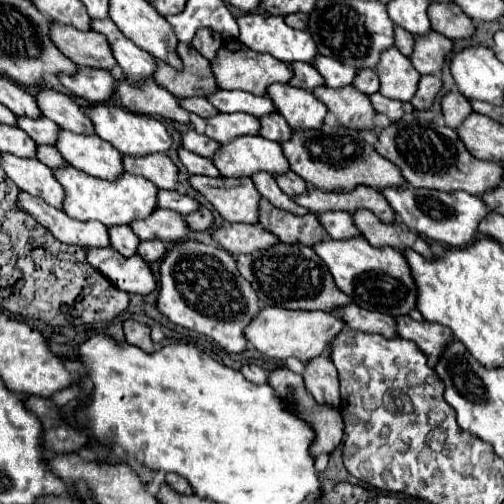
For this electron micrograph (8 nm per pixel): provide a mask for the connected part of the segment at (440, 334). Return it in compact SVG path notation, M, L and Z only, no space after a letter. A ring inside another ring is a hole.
M408 315L396 317L396 327L398 327L398 337L410 339L418 345L418 349L426 355L430 367L436 365L442 347L446 347L446 343L452 339L450 329L438 323L428 323L428 321L418 323Z

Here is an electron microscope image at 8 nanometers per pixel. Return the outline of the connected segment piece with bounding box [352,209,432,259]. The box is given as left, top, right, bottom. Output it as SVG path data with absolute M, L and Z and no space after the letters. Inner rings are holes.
M356 209L352 213L352 219L354 219L354 225L358 227L358 231L362 233L362 237L370 245L374 245L374 247L386 247L388 245L388 247L394 247L394 249L412 247L422 257L432 259L432 253L430 253L426 241L414 239L418 235L414 235L412 231L402 229L400 225L394 225L394 223L384 223L368 209Z

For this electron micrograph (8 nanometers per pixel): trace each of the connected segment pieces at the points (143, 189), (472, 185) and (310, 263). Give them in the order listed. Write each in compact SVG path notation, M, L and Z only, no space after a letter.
M62 165L58 169L52 169L52 173L64 189L62 211L68 217L78 219L78 221L96 219L96 221L104 223L106 227L128 225L130 221L148 217L156 207L158 189L154 189L154 185L150 185L150 181L146 181L144 177L138 177L138 175L132 175L126 171L116 181L102 181L102 179L90 177L70 165Z
M426 119L394 121L378 133L374 149L388 161L392 161L412 187L426 187L438 191L466 191L482 195L502 183L502 165L496 161L480 161L468 153L458 133L450 127L434 125Z
M278 243L270 249L250 255L238 255L236 265L240 275L252 283L258 299L266 305L278 305L284 309L308 309L308 311L334 311L340 305L348 305L350 299L334 285L334 279L324 261L312 247L294 243Z

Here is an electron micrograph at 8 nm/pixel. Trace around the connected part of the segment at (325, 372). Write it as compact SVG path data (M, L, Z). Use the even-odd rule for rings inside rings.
M314 357L304 367L304 383L306 389L314 395L318 403L326 405L340 405L340 387L338 387L338 373L334 363L326 357Z

